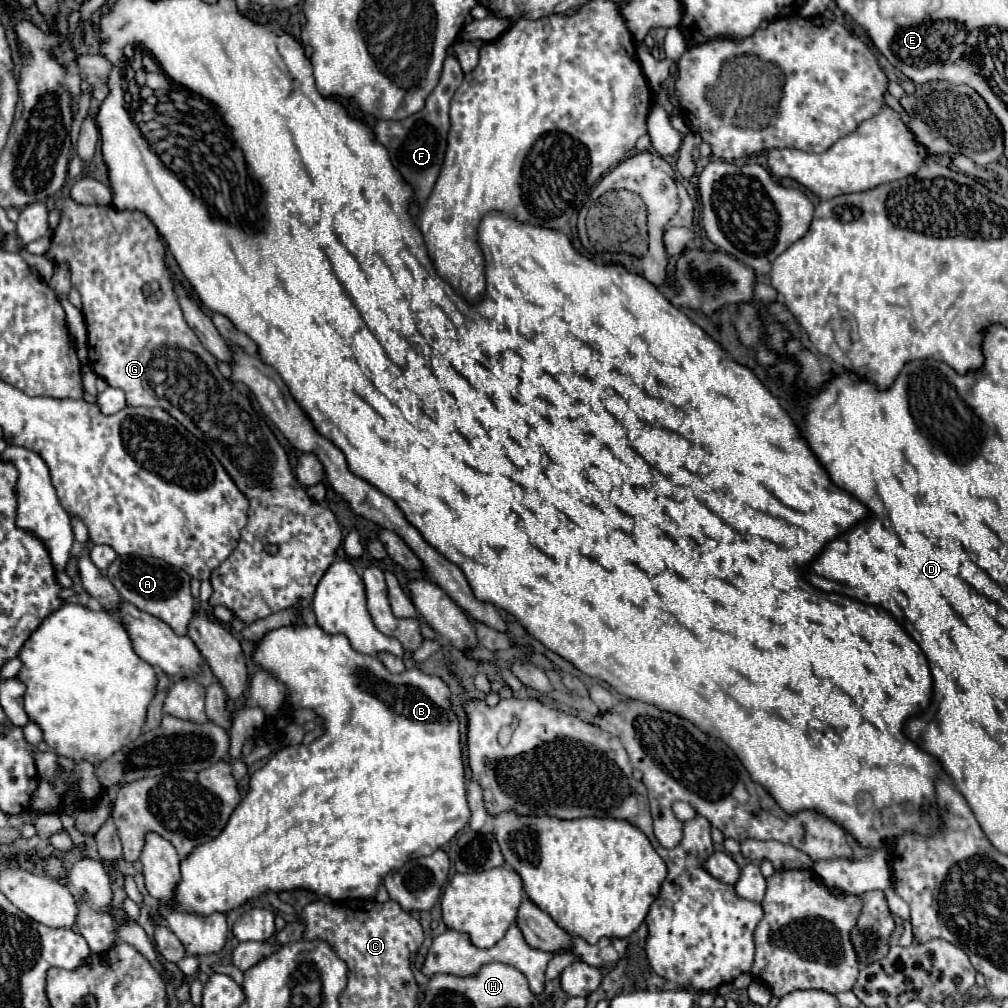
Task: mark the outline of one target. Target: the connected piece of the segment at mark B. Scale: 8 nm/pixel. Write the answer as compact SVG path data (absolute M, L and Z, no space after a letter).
M317 625L283 627L267 633L263 641L255 647L253 661L261 665L265 671L275 673L275 677L279 677L287 685L294 709L305 708L315 711L323 719L325 731L309 745L289 745L277 751L277 755L273 755L265 767L253 773L249 795L245 795L245 799L239 803L233 817L225 825L223 833L215 841L209 841L207 845L199 845L199 849L195 849L191 857L185 857L181 861L181 883L177 885L175 891L175 907L179 911L191 909L201 915L211 915L217 911L227 913L243 905L247 899L259 897L265 891L289 891L289 889L311 889L319 897L329 897L333 901L375 899L377 887L383 883L389 871L401 869L411 859L435 853L437 849L445 847L445 843L449 843L469 823L471 809L467 805L467 793L465 793L465 767L461 753L459 719L451 705L451 689L441 677L427 675L421 669L405 669L403 673L393 675L385 669L385 665L377 657L355 651L345 635L329 635Z

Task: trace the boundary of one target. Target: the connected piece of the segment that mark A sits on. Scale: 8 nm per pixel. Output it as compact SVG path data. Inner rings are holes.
M125 555L125 557L117 557L111 563L111 567L107 569L107 577L125 601L133 603L137 609L141 609L145 613L159 617L177 635L187 635L187 627L195 613L195 601L193 601L193 595L189 589L191 577L185 571L181 571L165 561L159 561L155 557L143 559L137 555Z

